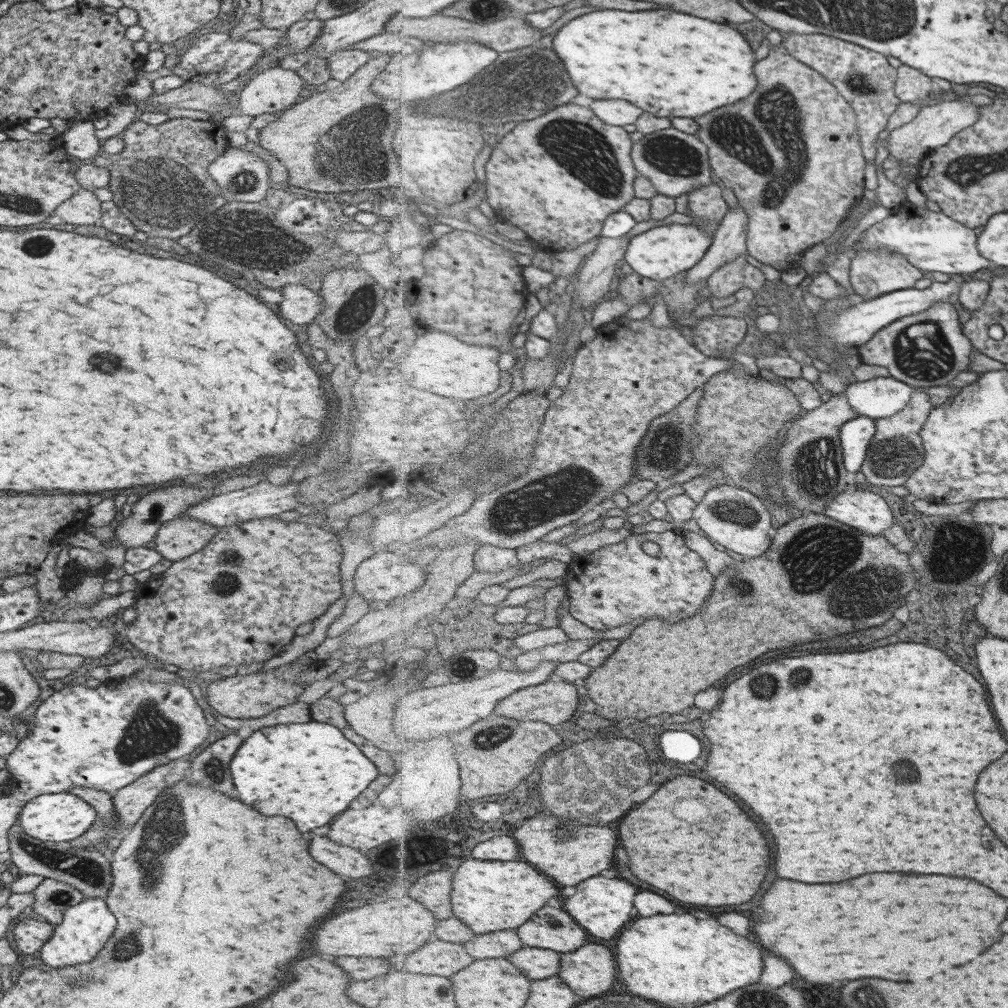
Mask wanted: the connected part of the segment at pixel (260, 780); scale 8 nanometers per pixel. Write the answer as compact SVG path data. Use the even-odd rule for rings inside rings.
M313 720L303 724L264 726L259 730L254 730L249 738L245 738L245 740L241 742L241 746L237 748L237 752L235 752L233 758L231 758L231 764L229 764L228 769L229 772L231 772L231 778L233 778L233 786L235 786L235 790L237 790L237 798L239 798L243 804L249 804L251 808L255 808L257 812L261 812L261 814L265 814L265 816L285 816L285 818L293 820L293 824L297 826L299 832L307 832L307 830L311 830L311 828L325 826L335 814L343 812L343 810L347 808L347 804L349 804L357 794L361 794L361 792L367 788L367 784L369 784L371 780L375 780L377 776L380 776L377 774L375 766L373 766L373 764L371 764L371 762L369 762L369 760L357 750L355 744L351 744L349 740L343 738L343 734L341 734L341 731L338 728L335 728L332 724L315 722Z

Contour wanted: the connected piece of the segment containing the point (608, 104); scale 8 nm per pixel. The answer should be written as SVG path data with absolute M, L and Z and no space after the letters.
M595 100L589 105L595 116L603 119L607 124L613 126L627 126L627 124L635 124L639 120L639 116L643 114L641 108L637 108L631 102L625 100Z

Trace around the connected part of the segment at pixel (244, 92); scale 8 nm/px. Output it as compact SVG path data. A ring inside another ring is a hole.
M279 65L259 71L238 91L239 114L255 117L264 112L277 115L294 105L304 81L295 71Z

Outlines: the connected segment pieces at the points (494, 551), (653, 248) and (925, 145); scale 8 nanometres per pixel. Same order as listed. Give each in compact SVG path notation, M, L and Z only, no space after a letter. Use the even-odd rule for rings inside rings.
M483 545L473 556L475 570L479 572L501 572L506 568L513 568L520 563L518 549L500 548L492 545Z
M694 223L656 226L633 238L623 262L626 262L634 273L653 280L668 280L672 276L692 270L699 264L713 241L713 236Z
M956 96L949 97L934 106L927 105L922 108L915 120L892 131L891 136L883 144L889 154L897 158L897 160L925 158L931 150L949 144L956 134L960 134L966 128L972 127L979 120L981 108L983 106L963 101L961 98L956 98Z

